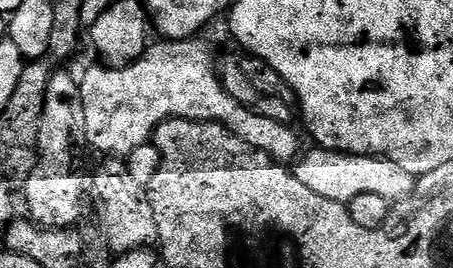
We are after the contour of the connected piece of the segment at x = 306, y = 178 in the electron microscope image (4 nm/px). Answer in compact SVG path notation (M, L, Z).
M320 148L306 149L300 155L299 163L295 168L295 177L303 180L311 192L319 192L319 196L327 196L327 200L335 200L348 204L355 200L355 196L383 196L390 200L397 198L409 198L415 194L415 175L407 172L407 168L399 168L390 158L378 158L367 154L342 154L340 150L323 150Z

